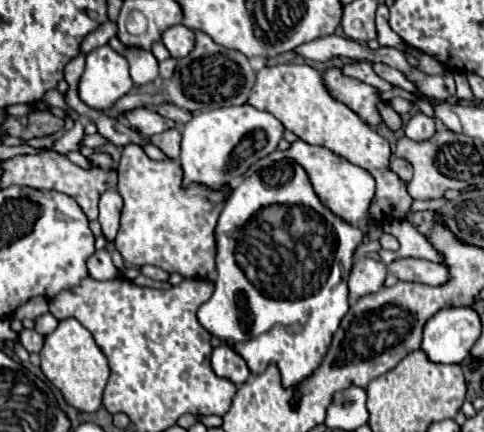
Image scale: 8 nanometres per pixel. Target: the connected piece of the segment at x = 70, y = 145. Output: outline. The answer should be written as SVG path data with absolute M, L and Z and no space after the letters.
M75 119L75 127L67 131L59 141L55 141L53 151L67 155L69 151L79 151L81 149L81 139L83 139L83 121Z

